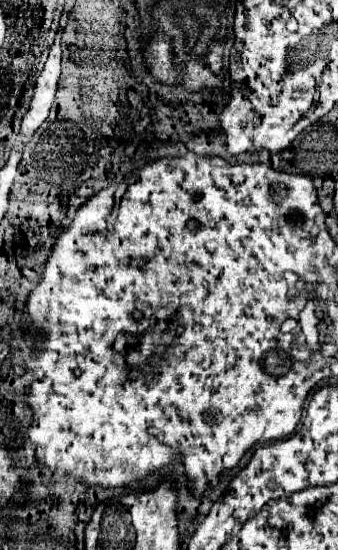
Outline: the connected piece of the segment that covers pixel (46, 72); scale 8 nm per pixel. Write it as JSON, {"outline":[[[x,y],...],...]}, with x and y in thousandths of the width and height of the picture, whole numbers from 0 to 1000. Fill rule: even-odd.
{"outline":[[[180,64],[163,67],[163,78],[145,93],[145,107],[133,111],[133,122],[104,151],[104,173],[86,195],[86,205],[74,209],[74,224],[68,231],[121,231],[121,224],[139,216],[157,180],[163,180],[163,165],[169,165],[169,147],[180,136]]]}

